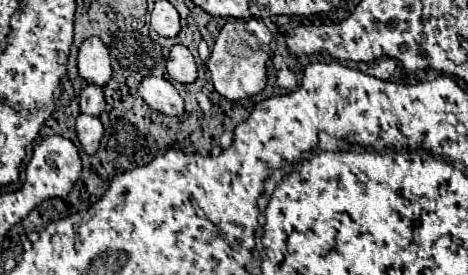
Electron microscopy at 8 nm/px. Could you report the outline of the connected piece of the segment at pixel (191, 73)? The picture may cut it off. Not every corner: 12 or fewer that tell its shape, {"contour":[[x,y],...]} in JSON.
{"contour":[[178,44],[166,60],[168,76],[190,84],[198,78],[192,52]]}

